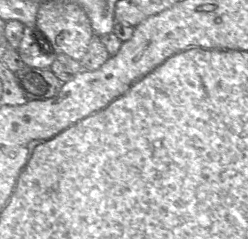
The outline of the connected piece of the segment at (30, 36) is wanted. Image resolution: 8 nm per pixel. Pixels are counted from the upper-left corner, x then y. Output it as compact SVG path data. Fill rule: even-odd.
M25 26L24 35L17 50L25 65L41 69L51 67L58 55L51 53L50 45L46 43L48 41L37 34L36 26Z

